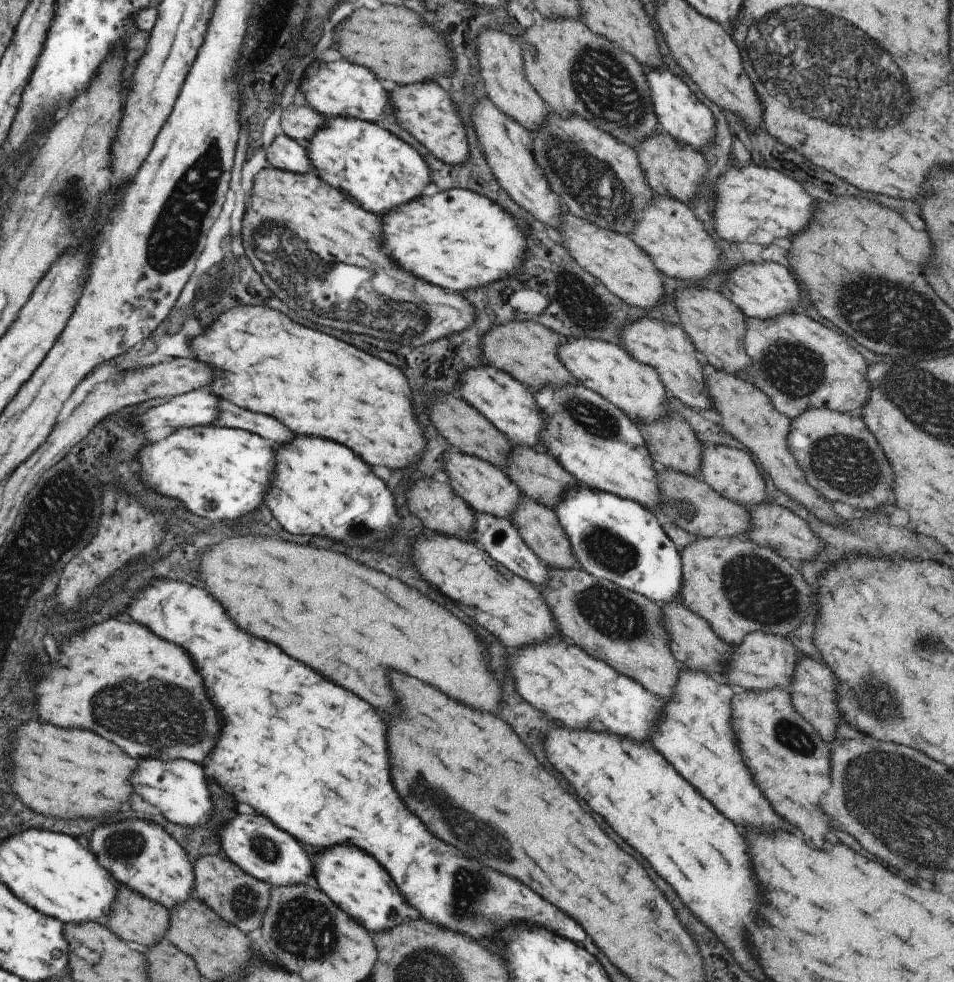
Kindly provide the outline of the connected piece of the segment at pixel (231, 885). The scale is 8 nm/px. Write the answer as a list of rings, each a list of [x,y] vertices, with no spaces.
[[[221,854],[201,855],[192,859],[192,871],[194,874],[193,896],[205,903],[219,918],[238,928],[244,935],[260,926],[268,905],[271,887],[268,882],[249,876]]]

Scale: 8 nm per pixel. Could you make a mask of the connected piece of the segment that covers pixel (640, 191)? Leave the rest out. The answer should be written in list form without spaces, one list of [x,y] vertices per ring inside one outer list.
[[[548,111],[544,123],[527,132],[534,161],[548,187],[561,200],[563,208],[575,217],[584,218],[601,228],[629,235],[634,222],[640,217],[640,210],[648,204],[653,193],[640,171],[633,148],[618,141],[610,132],[606,133],[589,124],[585,118],[577,118],[577,114],[560,116],[555,111]]]

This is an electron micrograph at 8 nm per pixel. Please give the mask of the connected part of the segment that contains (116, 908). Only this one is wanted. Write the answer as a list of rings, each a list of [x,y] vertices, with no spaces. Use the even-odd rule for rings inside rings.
[[[119,884],[112,900],[112,908],[101,922],[117,938],[139,949],[156,944],[164,936],[168,928],[168,910],[158,902],[153,902],[125,885]]]

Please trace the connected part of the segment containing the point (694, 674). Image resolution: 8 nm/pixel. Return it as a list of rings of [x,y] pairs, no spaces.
[[[682,667],[672,697],[663,700],[664,713],[649,742],[725,818],[737,826],[757,826],[759,830],[763,824],[763,832],[769,834],[773,828],[779,828],[781,820],[753,784],[733,742],[730,698],[734,690],[723,682],[715,682],[705,672]]]

